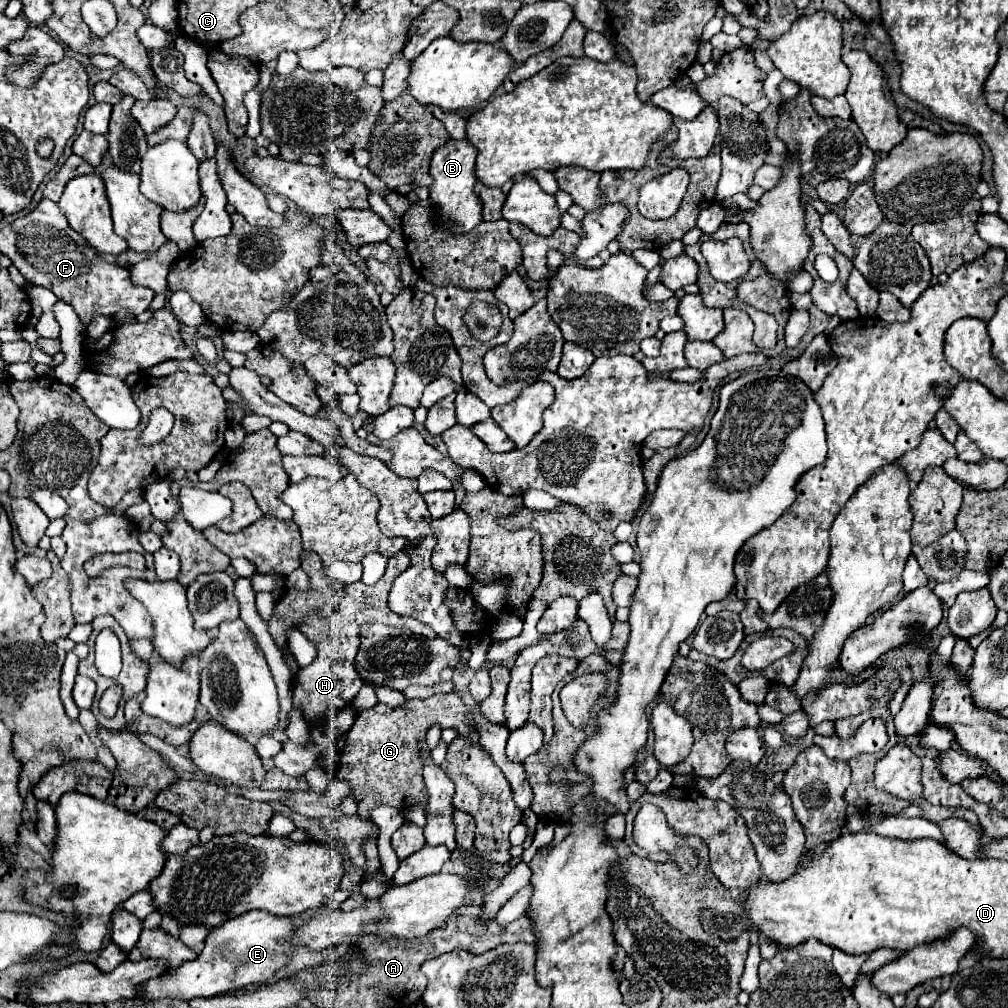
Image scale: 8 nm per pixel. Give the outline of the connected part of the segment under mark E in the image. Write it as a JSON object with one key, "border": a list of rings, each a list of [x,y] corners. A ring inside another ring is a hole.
{"border":[[[250,910],[236,918],[226,920],[208,932],[204,940],[204,950],[192,962],[184,962],[162,978],[154,978],[142,986],[142,996],[158,1000],[164,996],[174,996],[182,1000],[190,998],[210,998],[232,990],[242,990],[252,984],[272,984],[274,972],[288,964],[294,946],[288,942],[280,944],[280,938],[292,934],[294,924],[288,918],[272,916],[264,910]]]}

